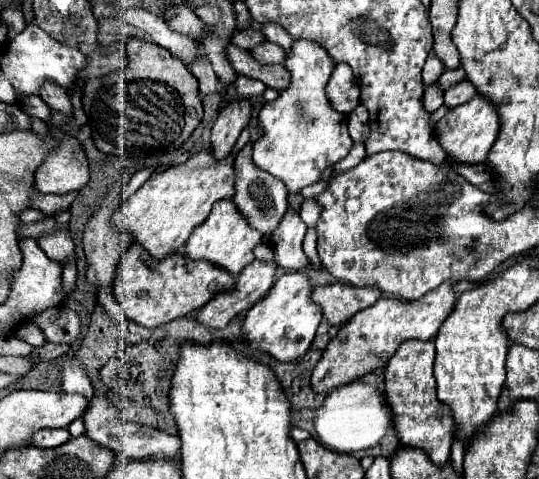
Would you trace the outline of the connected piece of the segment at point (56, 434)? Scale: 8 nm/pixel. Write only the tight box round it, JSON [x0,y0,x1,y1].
[30,429,70,449]

